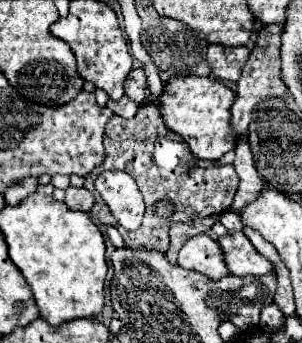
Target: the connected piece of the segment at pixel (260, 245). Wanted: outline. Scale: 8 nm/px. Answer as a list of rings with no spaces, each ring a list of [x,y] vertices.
[[[245,227],[243,229],[243,233],[251,239],[251,243],[253,243],[253,247],[265,257],[265,259],[271,259],[275,265],[279,265],[279,263],[283,263],[281,259],[279,259],[279,255],[277,255],[277,249],[271,245],[271,243],[267,243],[257,231],[253,231],[251,227]]]

